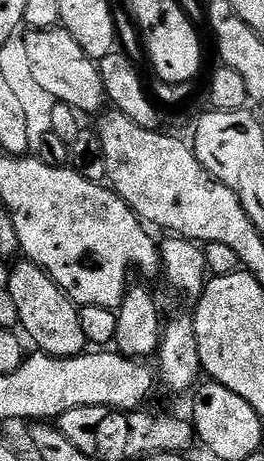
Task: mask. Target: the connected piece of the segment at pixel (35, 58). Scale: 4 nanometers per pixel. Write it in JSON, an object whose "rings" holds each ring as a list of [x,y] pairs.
{"rings":[[[64,27],[35,29],[26,32],[24,36],[28,62],[35,82],[39,83],[48,94],[53,95],[57,103],[69,105],[82,114],[97,112],[100,114],[106,108],[107,98],[98,62],[85,54],[83,47],[79,47],[79,43],[71,39],[71,35]]]}

